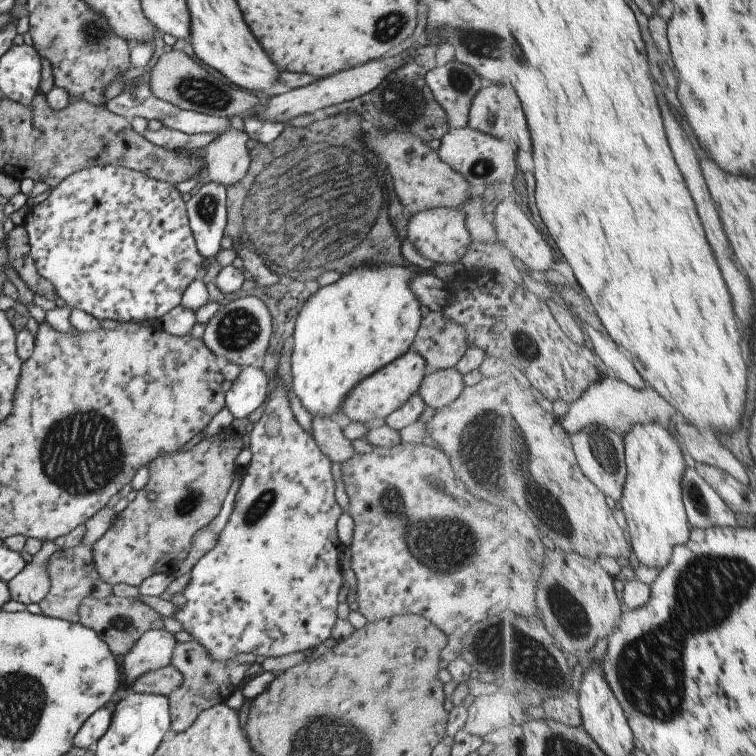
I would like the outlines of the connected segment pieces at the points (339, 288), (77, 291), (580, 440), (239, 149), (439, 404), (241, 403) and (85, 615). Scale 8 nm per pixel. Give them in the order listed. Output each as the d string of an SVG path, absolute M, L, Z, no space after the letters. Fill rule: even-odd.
M379 264L361 266L341 276L335 284L325 285L302 304L296 314L290 354L291 388L302 406L313 416L333 416L343 404L343 396L379 368L387 366L409 350L420 325L419 301L409 288L409 281L427 269L408 265Z
M95 165L91 168L78 170L70 174L65 180L61 180L55 188L51 189L45 200L30 207L21 225L27 233L29 254L34 260L39 276L52 284L55 294L65 302L68 308L82 310L99 321L108 318L118 323L143 322L143 320L157 320L163 314L167 314L171 308L179 306L181 294L185 288L193 282L193 279L199 277L201 255L195 248L192 230L189 230L185 204L186 202L181 200L181 194L168 182L153 180L142 172L127 170L122 166Z
M587 426L579 432L570 434L579 464L589 480L597 484L609 498L621 502L627 482L628 468L623 449L624 438L605 426Z
M236 129L225 130L203 148L205 154L205 179L223 184L226 188L235 185L247 172L250 156L247 154L247 135Z
M454 367L423 374L418 393L425 405L437 410L451 404L463 388L462 375Z
M241 367L237 378L224 392L225 407L232 418L247 418L263 404L267 392L267 378L262 369Z
M109 595L107 598L83 597L77 606L78 623L98 633L107 643L113 656L123 656L135 646L135 642L147 630L163 629L162 616L153 608L144 604L136 597L117 597Z

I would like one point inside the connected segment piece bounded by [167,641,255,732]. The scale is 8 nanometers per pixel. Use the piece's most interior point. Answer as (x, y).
(205, 682)

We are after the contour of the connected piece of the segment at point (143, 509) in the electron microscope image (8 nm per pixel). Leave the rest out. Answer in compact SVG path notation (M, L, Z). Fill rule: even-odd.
M230 426L217 434L205 437L186 451L177 451L157 456L147 464L148 480L135 498L118 514L105 533L91 544L91 560L97 576L107 585L130 584L138 586L154 574L172 574L178 562L183 560L202 531L217 516L221 502L231 486L235 472L238 471L235 458L243 448L241 436Z

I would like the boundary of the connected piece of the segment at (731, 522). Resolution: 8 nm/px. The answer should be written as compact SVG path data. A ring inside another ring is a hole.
M686 468L683 476L683 500L693 528L707 530L724 526L735 528L735 511L694 468Z

